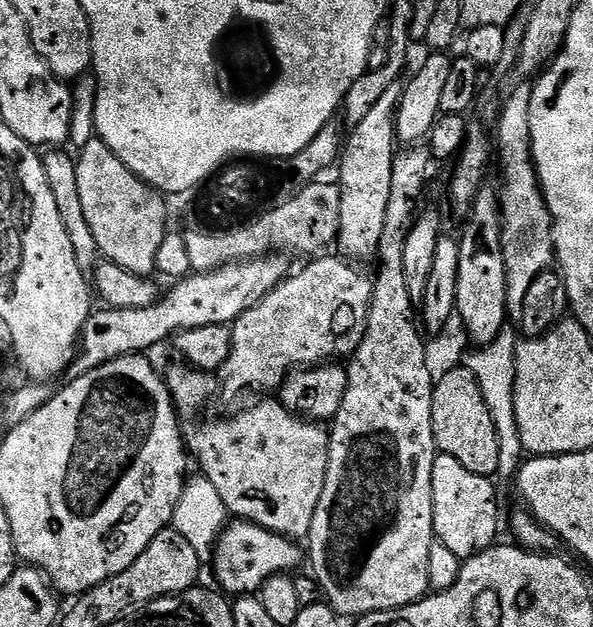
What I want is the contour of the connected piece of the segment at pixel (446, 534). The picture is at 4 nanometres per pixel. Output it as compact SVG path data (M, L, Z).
M437 454L432 474L435 538L462 561L488 550L497 542L496 526L500 523L500 511L496 508L496 487L492 482L487 475L470 473L470 469L454 461L454 457Z

